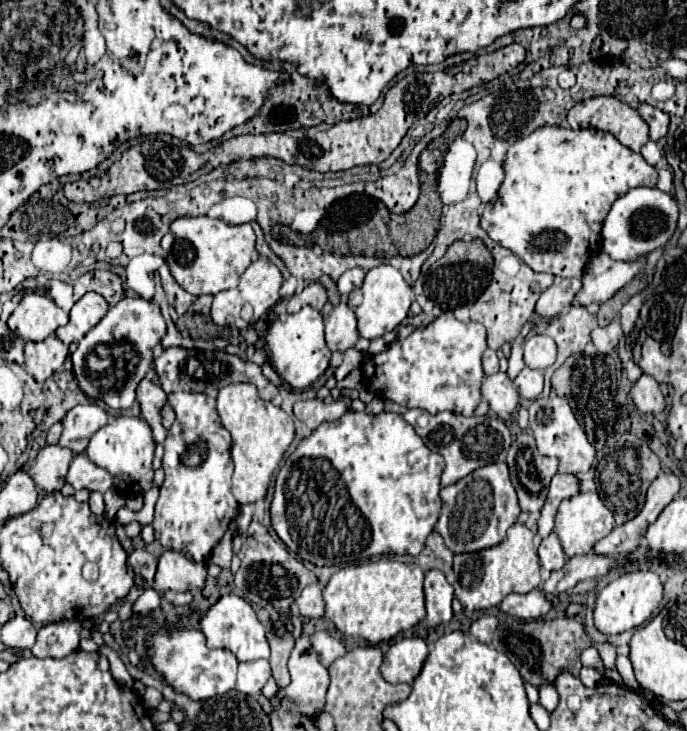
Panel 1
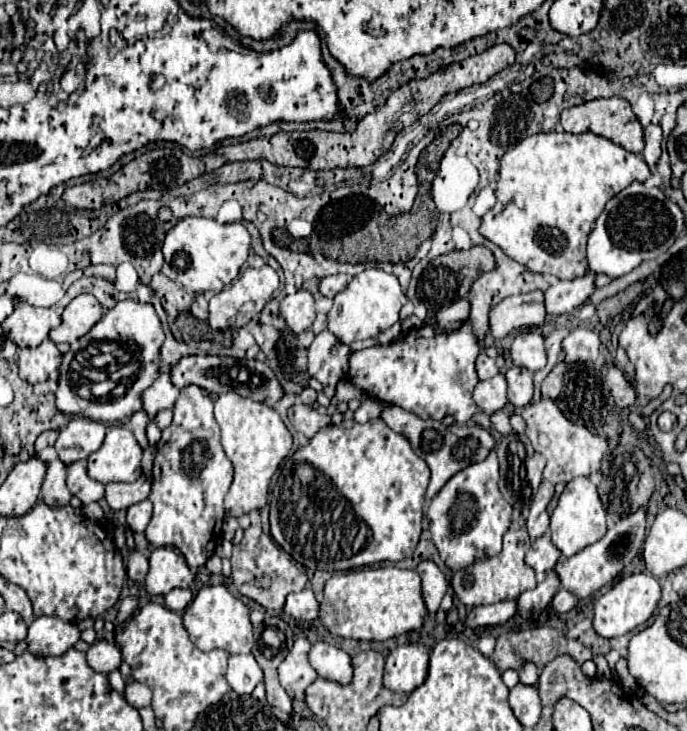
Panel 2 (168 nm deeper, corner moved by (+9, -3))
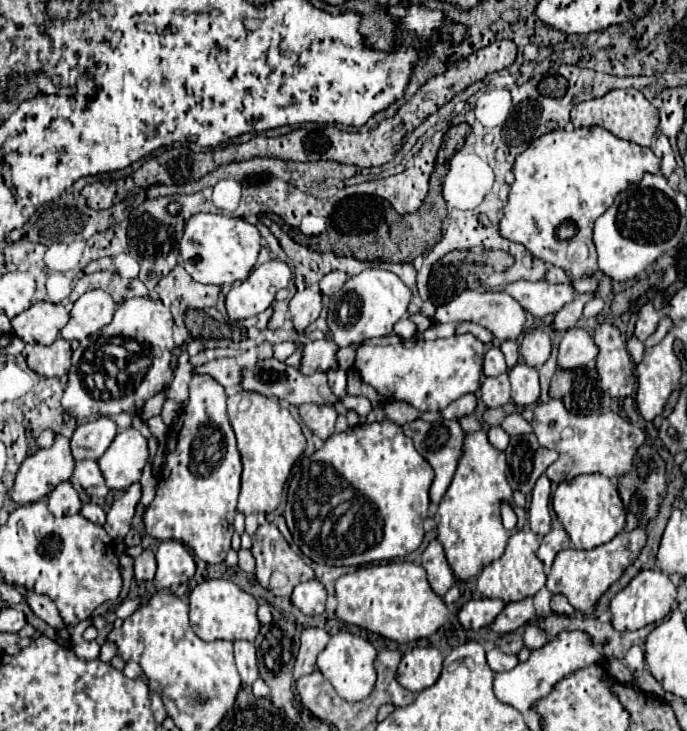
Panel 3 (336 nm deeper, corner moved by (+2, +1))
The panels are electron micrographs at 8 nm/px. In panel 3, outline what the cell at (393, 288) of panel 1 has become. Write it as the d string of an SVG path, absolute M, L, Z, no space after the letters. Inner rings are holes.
M369 267L359 275L347 279L345 287L331 297L327 325L333 341L339 347L353 343L365 343L375 337L389 335L393 325L407 315L407 305L411 301L411 289L391 271Z

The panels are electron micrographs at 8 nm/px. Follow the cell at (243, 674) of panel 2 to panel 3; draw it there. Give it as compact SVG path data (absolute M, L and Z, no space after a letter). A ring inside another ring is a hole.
M235 641L235 663L245 685L253 685L253 681L259 677L256 652L257 649L253 643Z

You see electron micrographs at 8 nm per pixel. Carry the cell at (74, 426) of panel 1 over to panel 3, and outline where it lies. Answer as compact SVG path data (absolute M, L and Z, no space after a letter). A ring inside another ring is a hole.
M99 417L95 421L83 423L75 429L71 437L71 451L75 461L99 459L117 435L117 425L109 417Z

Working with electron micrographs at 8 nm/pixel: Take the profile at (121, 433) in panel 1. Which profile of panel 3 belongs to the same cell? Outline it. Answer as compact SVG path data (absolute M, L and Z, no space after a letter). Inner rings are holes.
M129 427L113 439L111 447L99 459L99 467L109 489L125 491L129 485L141 479L147 461L147 439L137 429Z

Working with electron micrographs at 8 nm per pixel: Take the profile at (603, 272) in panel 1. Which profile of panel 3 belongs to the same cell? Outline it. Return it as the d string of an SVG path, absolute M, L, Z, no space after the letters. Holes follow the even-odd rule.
M515 281L505 287L513 299L519 301L519 305L529 311L535 317L545 317L557 313L563 305L573 301L573 285L553 285L545 281Z

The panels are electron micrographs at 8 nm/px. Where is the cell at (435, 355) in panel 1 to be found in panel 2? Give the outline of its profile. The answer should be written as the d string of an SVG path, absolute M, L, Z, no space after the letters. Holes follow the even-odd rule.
M424 325L388 347L370 347L352 353L348 377L372 399L398 405L422 419L442 421L450 415L458 425L464 425L478 411L472 401L472 389L478 383L474 369L478 351L478 337L468 327L442 331L440 327Z

